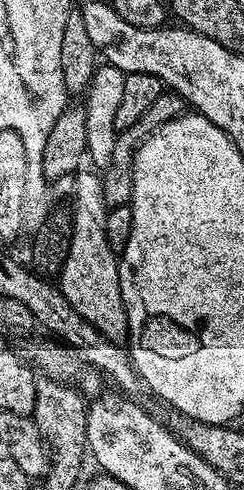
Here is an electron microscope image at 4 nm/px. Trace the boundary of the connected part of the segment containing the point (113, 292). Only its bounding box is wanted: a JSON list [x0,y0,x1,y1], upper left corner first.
[60,172,130,344]

